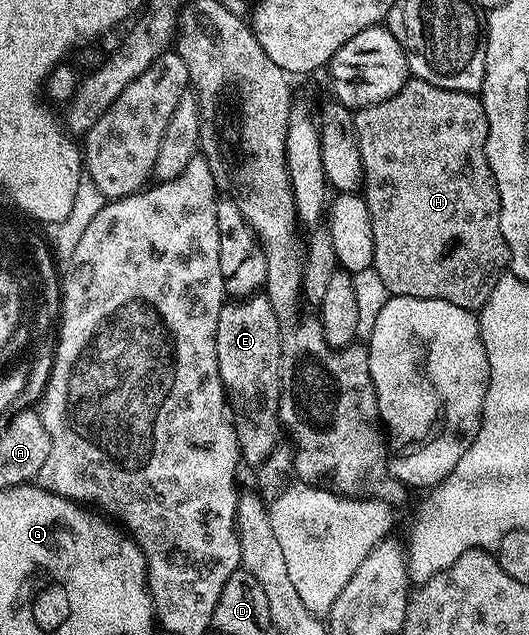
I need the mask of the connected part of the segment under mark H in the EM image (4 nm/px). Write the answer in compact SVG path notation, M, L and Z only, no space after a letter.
M410 78L391 98L378 104L369 104L366 108L356 109L353 113L353 121L357 131L361 161L365 166L363 195L367 202L367 210L371 214L372 233L375 234L375 258L372 267L379 274L379 278L383 278L383 286L387 286L390 296L431 298L432 300L451 302L451 306L460 308L481 309L491 294L493 281L508 269L509 247L503 238L503 230L499 226L501 203L497 193L497 183L493 181L485 153L487 114L480 95L472 92L452 92L446 88L435 86L431 82Z

